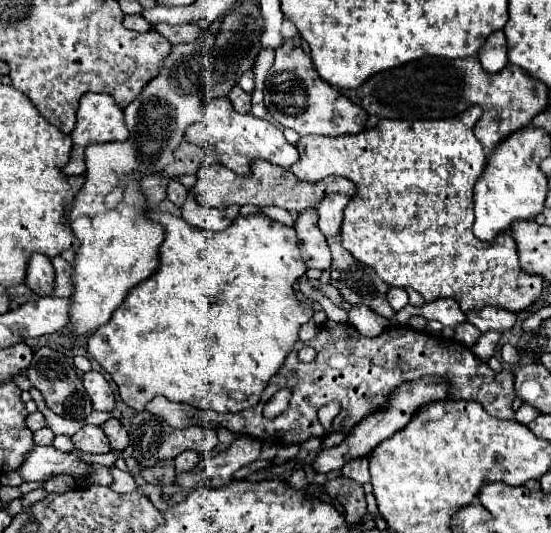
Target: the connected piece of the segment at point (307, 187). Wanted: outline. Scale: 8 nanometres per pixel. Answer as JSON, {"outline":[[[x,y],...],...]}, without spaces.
{"outline":[[[260,159],[252,161],[248,175],[236,175],[218,165],[202,165],[198,169],[196,177],[196,185],[192,187],[196,201],[206,207],[218,207],[218,209],[224,209],[232,203],[236,203],[236,205],[252,203],[258,207],[276,205],[276,207],[288,209],[292,213],[300,213],[308,207],[316,207],[326,193],[346,193],[346,195],[356,193],[356,185],[346,177],[330,175],[320,181],[300,181],[300,179],[296,179],[296,175],[290,169],[284,169],[284,167],[278,167],[268,161],[260,161]]]}

